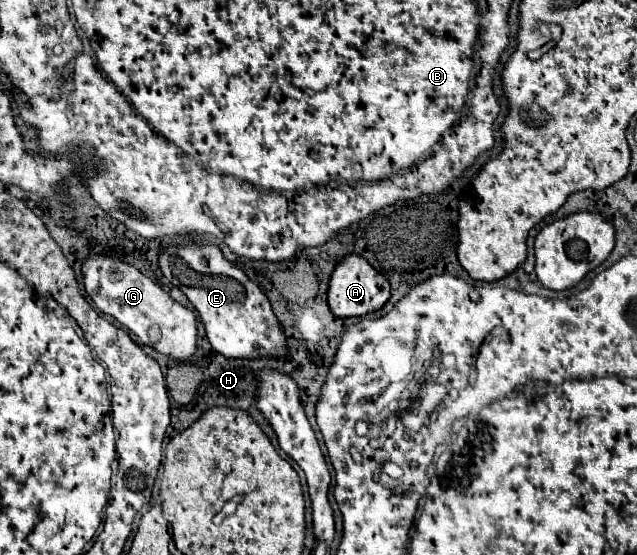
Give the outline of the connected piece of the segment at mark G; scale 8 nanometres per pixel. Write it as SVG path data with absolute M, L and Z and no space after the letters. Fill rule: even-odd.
M90 256L82 266L84 286L92 302L104 314L114 316L124 328L134 332L142 346L154 348L158 354L164 354L172 360L186 362L196 354L198 326L192 310L174 302L156 282L146 278L134 266L108 258L108 256ZM154 326L154 340L150 340L148 330Z

